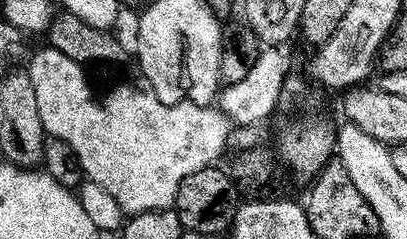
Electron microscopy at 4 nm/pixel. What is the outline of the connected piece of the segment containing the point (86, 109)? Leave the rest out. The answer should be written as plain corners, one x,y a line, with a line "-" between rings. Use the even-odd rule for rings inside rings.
45,46
42,52
37,52
33,56
33,61
27,65
27,71
31,78
31,86
35,86
35,102
39,102
39,118
43,118
43,126
46,133
55,138
63,138
63,142
67,142
67,146
71,146
71,150
75,150
75,158
79,158
79,166
82,173
88,179
99,182
99,186
103,186
103,190
107,190
107,194
111,194
111,198
115,198
115,202
119,202
122,213
136,214
139,212
157,212
161,208
172,208
173,199
179,190
179,182
183,182
183,178
187,178
187,174
195,174
195,170
203,170
210,166
216,165
217,160
221,156
221,151
230,143
234,132
234,125
228,116
217,106
202,106
200,104
164,104
159,102
159,98
148,86
137,84
117,84
102,100
96,100
93,97
93,88
89,85
89,80
85,77
86,69
78,64
76,60
67,58
67,54
59,54
59,50

